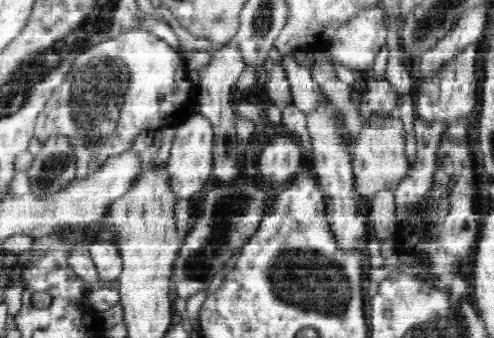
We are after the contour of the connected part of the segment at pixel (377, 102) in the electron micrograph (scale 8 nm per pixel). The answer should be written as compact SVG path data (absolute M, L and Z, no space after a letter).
M368 79L370 82L369 89L365 93L365 103L361 105L363 117L371 117L371 113L376 113L380 117L389 117L397 114L397 93L391 85L391 82L383 79Z

